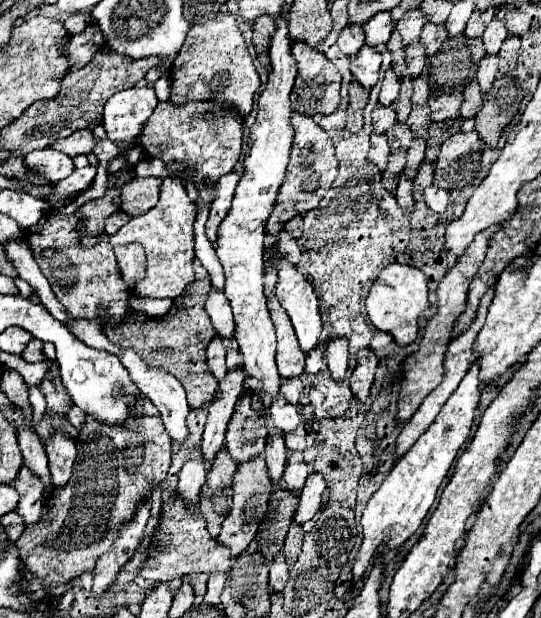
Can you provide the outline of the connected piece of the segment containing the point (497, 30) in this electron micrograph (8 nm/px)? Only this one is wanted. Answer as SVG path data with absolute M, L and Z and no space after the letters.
M499 19L491 21L491 23L487 25L483 37L481 37L483 43L485 43L485 51L487 51L487 53L499 53L499 47L501 47L501 43L505 41L507 35L509 35L509 33L507 33L507 27L505 27L503 21L499 21Z

